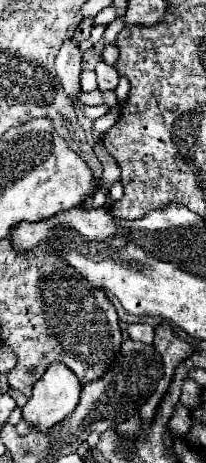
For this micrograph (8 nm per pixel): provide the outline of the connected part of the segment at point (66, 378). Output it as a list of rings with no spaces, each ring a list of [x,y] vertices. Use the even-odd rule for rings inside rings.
[[[50,363],[44,375],[34,383],[32,395],[22,409],[22,417],[40,433],[48,433],[56,423],[74,411],[80,399],[78,377],[62,363]]]

